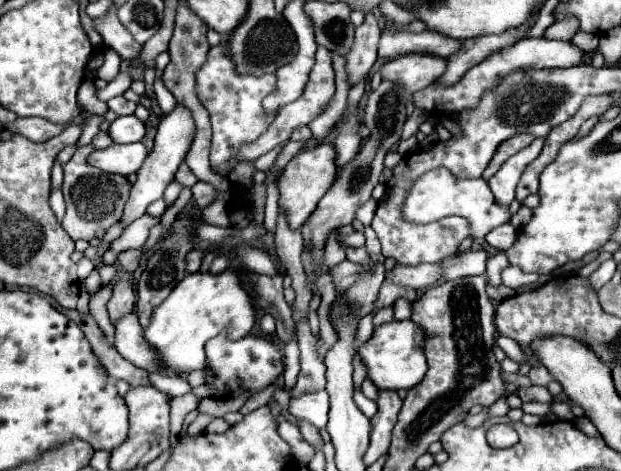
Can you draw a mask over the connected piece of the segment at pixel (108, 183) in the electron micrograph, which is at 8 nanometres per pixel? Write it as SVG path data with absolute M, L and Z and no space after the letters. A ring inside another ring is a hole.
M93 144L79 146L73 158L67 164L63 164L63 194L65 194L67 212L65 212L61 226L67 230L67 234L73 240L101 238L105 230L119 220L123 206L129 198L129 190L131 190L131 184L125 176L103 172L87 162L93 150L95 150Z

